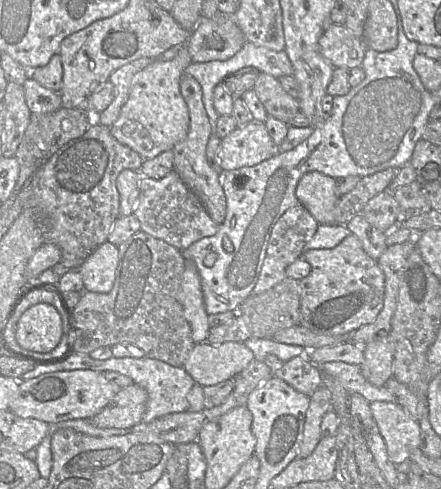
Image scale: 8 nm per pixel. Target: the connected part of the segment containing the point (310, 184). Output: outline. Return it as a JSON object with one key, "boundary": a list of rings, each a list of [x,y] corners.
{"boundary":[[[317,171],[305,173],[296,187],[296,197],[319,224],[333,224],[334,209],[339,200],[336,194],[337,180]]]}

